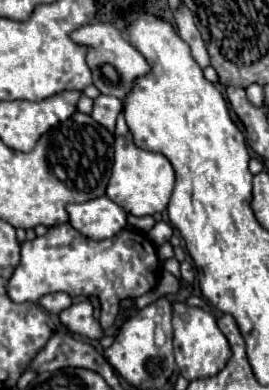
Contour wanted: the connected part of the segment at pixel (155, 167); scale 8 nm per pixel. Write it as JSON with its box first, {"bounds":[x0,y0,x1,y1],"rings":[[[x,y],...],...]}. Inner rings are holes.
{"bounds":[106,136,174,216],"rings":[[[124,136],[116,138],[114,150],[116,158],[106,196],[132,216],[148,216],[148,214],[152,216],[156,212],[162,212],[168,206],[174,188],[174,168],[170,160],[162,154],[138,148],[132,140],[126,140]]]}

